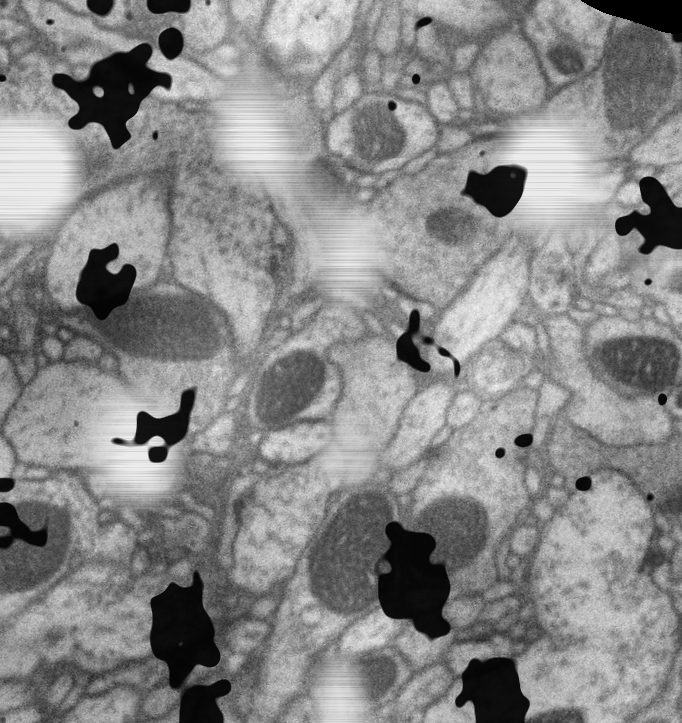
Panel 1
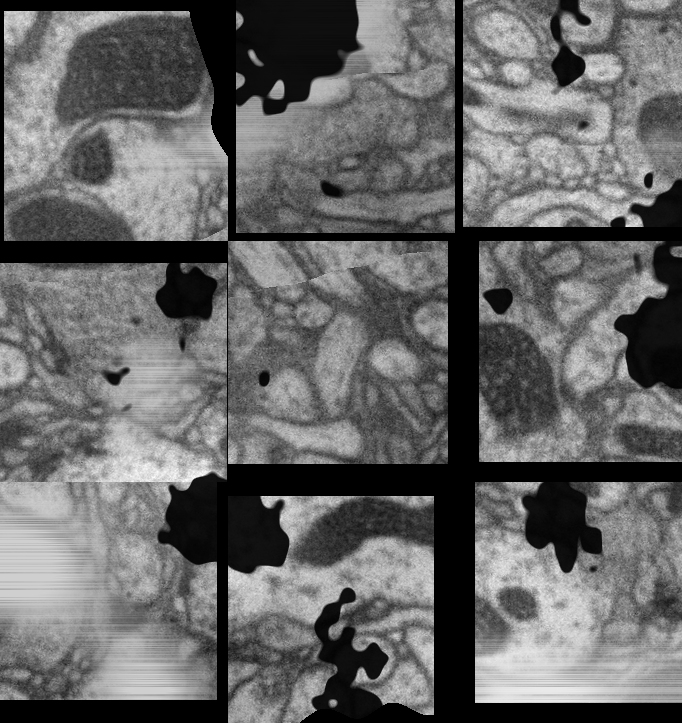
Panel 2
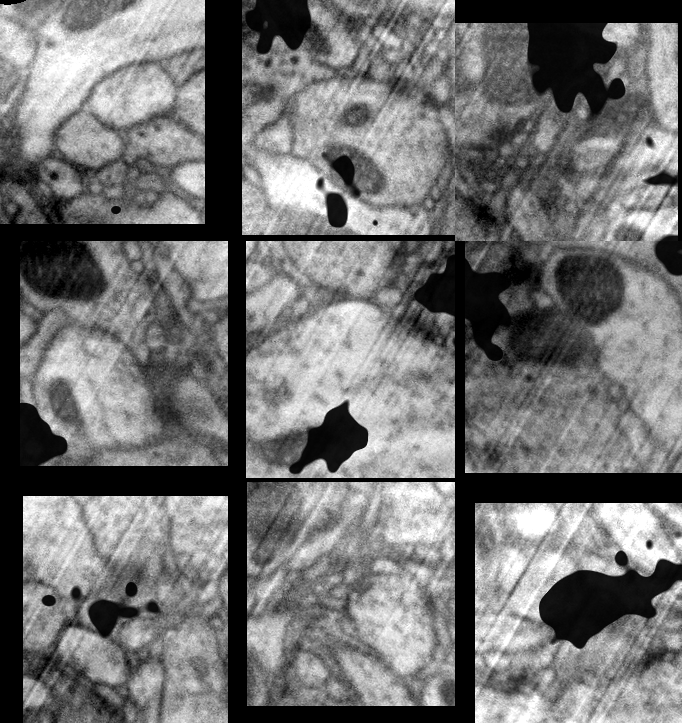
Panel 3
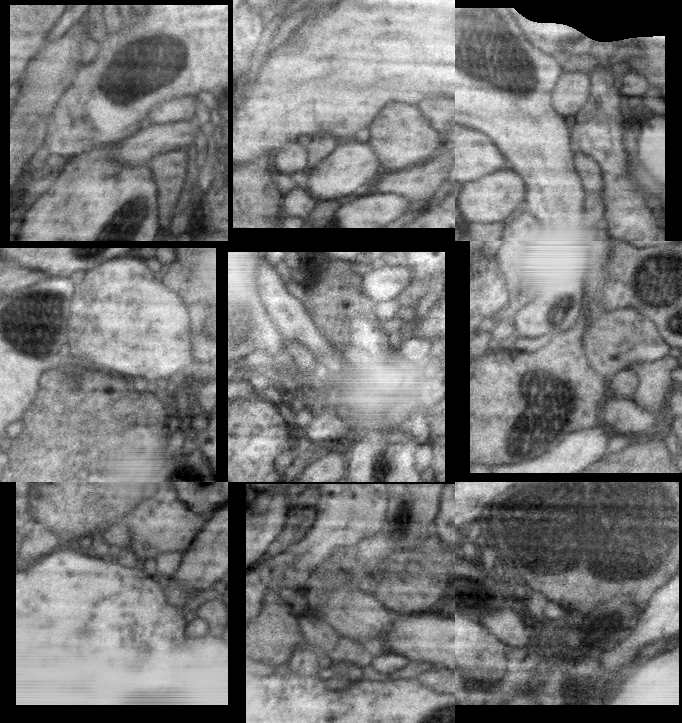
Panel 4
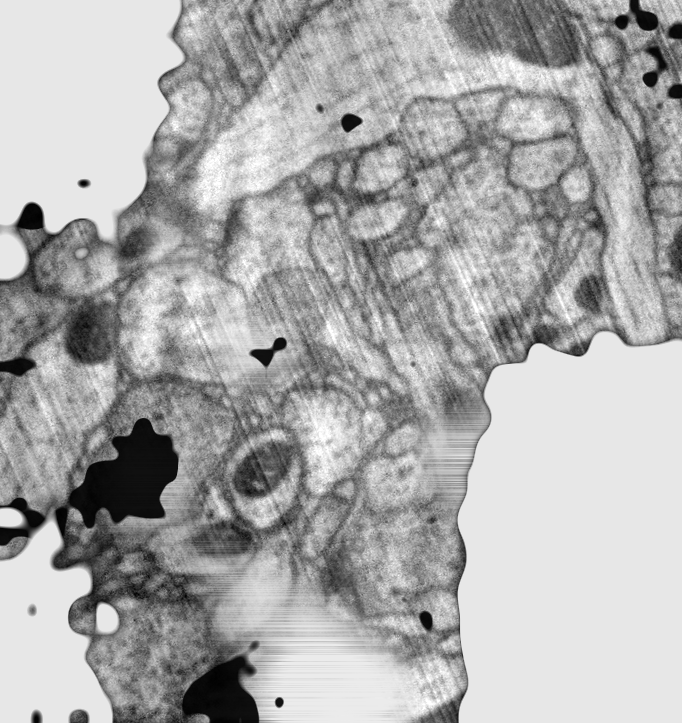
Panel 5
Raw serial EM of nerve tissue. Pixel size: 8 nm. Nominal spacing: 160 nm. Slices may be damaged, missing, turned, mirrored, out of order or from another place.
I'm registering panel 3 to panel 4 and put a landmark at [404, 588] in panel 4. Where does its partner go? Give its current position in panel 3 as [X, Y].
[479, 583]

